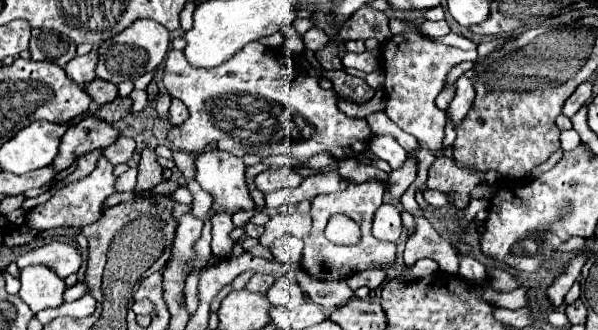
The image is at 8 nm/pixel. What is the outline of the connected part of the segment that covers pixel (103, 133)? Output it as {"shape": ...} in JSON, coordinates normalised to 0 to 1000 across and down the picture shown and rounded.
{"shape":[[[145,355],[112,391],[112,403],[102,421],[95,482],[89,482],[85,506],[105,518],[115,500],[122,500],[135,470],[152,464],[156,452],[182,445],[186,433],[192,433],[196,415],[199,415],[196,391],[189,391],[182,373],[166,367],[159,355]]]}

